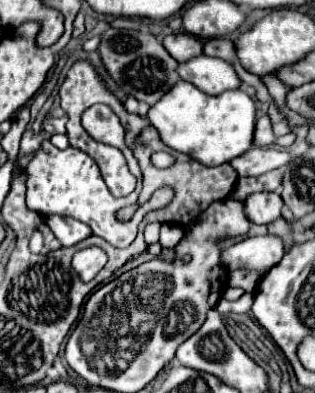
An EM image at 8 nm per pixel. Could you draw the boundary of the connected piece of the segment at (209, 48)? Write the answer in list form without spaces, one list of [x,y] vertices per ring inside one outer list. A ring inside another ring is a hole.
[[[222,37],[222,39],[210,39],[204,43],[204,55],[208,57],[218,57],[218,59],[224,59],[228,63],[234,63],[238,61],[238,55],[236,55],[236,45],[234,41]]]

